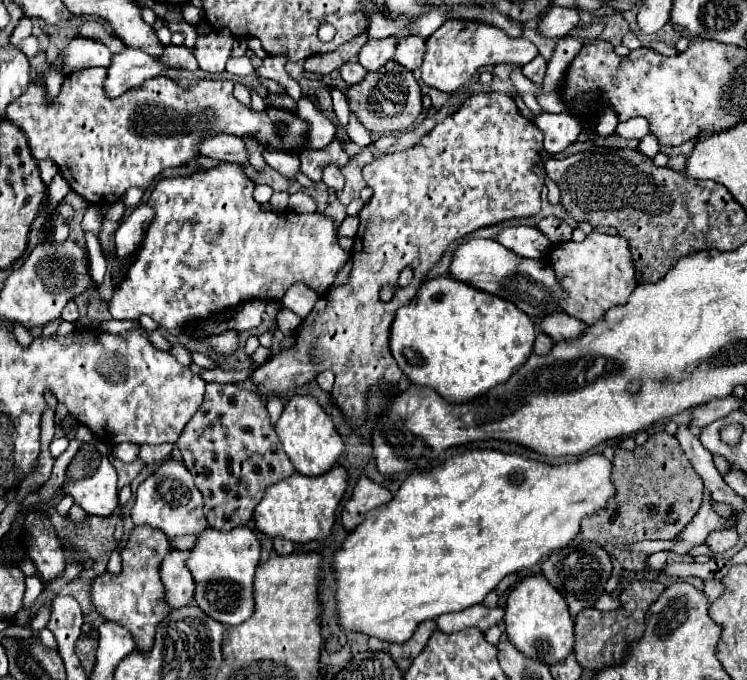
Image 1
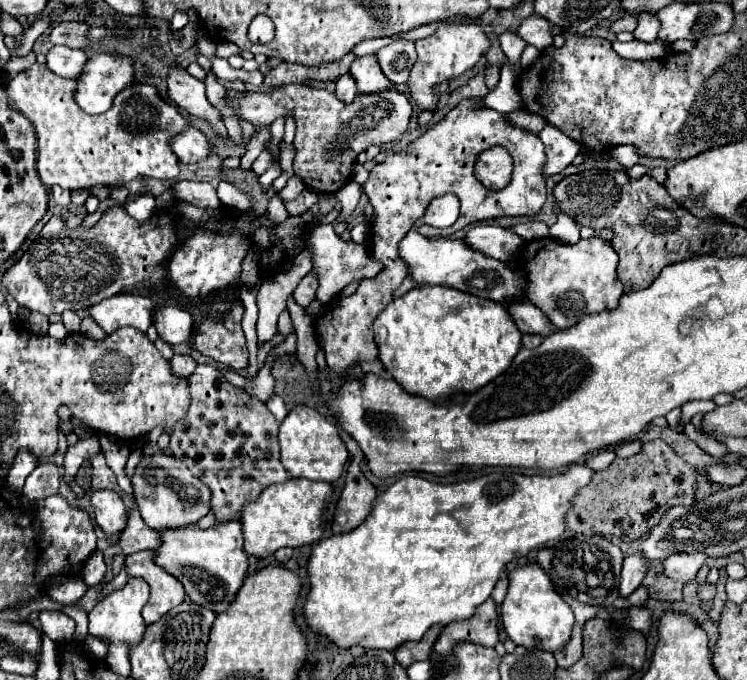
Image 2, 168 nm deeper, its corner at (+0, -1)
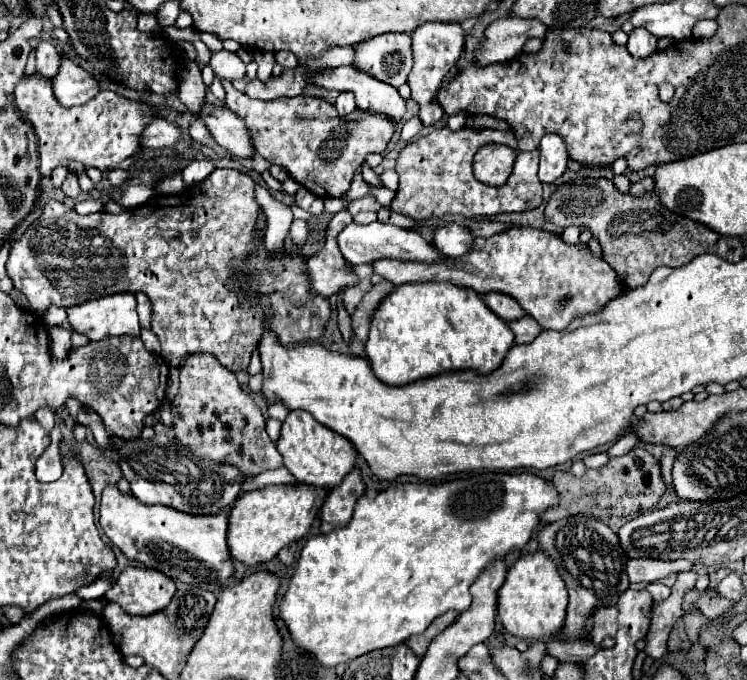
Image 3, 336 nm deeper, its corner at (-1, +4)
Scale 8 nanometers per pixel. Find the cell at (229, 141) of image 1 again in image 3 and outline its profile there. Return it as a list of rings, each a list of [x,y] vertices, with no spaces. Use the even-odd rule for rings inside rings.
[[[154,119],[142,133],[142,145],[148,149],[174,147],[182,139],[182,127],[168,119]]]

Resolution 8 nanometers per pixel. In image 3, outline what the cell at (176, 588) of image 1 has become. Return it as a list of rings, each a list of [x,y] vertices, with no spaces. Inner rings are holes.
[[[126,567],[104,599],[118,603],[130,615],[150,615],[166,609],[176,593],[176,585],[160,571],[146,567]]]

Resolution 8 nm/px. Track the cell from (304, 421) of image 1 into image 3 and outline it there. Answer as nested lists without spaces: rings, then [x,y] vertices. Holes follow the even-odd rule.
[[[306,411],[288,413],[286,421],[282,423],[282,433],[276,441],[276,447],[284,457],[284,467],[298,479],[298,483],[334,487],[354,469],[356,463],[356,449],[352,447],[352,443],[314,421],[314,417],[310,417],[310,413]]]

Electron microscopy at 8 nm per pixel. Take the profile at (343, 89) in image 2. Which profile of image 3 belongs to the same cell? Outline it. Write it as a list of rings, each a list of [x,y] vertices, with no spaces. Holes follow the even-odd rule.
[[[342,91],[342,93],[338,95],[338,99],[336,99],[338,115],[340,115],[340,117],[344,117],[346,113],[352,113],[352,111],[354,111],[354,107],[356,107],[356,103],[354,103],[354,95],[352,95],[350,91]]]

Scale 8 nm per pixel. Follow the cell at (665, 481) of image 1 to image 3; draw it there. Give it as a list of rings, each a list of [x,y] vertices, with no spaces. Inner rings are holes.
[[[642,447],[610,459],[602,469],[588,469],[582,477],[576,477],[570,471],[558,471],[552,481],[560,493],[560,503],[542,513],[542,523],[552,523],[572,515],[586,515],[598,521],[608,521],[610,517],[634,519],[640,513],[652,511],[666,493],[660,461]]]

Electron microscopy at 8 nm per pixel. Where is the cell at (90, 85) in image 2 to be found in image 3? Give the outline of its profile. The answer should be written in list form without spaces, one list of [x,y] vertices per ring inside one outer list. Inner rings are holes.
[[[62,59],[60,71],[54,77],[54,95],[62,107],[84,105],[94,95],[98,95],[100,83],[84,67],[76,65],[72,59]]]

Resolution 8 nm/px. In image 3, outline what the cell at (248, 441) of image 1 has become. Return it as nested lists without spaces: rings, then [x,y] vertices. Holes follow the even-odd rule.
[[[194,353],[182,363],[180,391],[172,401],[172,417],[174,417],[172,429],[176,441],[180,443],[182,449],[194,453],[196,459],[210,459],[210,461],[234,465],[238,471],[242,471],[244,477],[256,477],[262,471],[282,467],[282,455],[278,453],[276,443],[270,441],[266,433],[266,417],[262,409],[252,399],[252,395],[244,391],[244,387],[236,381],[236,375],[232,371],[226,371],[220,365],[220,361],[210,353]]]

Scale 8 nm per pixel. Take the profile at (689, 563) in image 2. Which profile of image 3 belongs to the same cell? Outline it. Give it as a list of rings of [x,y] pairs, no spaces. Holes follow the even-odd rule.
[[[650,557],[628,559],[626,573],[630,583],[656,583],[668,575],[678,575],[682,571],[692,569],[692,561],[676,559],[676,561],[654,561]]]

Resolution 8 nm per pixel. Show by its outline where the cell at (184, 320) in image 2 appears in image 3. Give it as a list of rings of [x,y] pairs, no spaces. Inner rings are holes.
[[[136,293],[136,301],[138,301],[138,316],[142,327],[150,327],[152,323],[152,303],[144,293]]]

